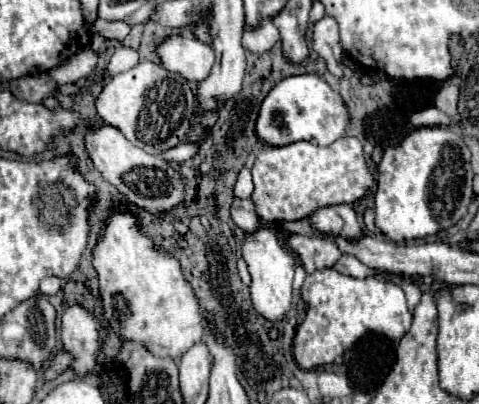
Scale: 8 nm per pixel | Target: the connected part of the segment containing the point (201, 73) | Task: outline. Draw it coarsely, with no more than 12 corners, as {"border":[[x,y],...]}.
{"border":[[170,36],[156,48],[162,66],[192,82],[216,62],[212,46]]}

